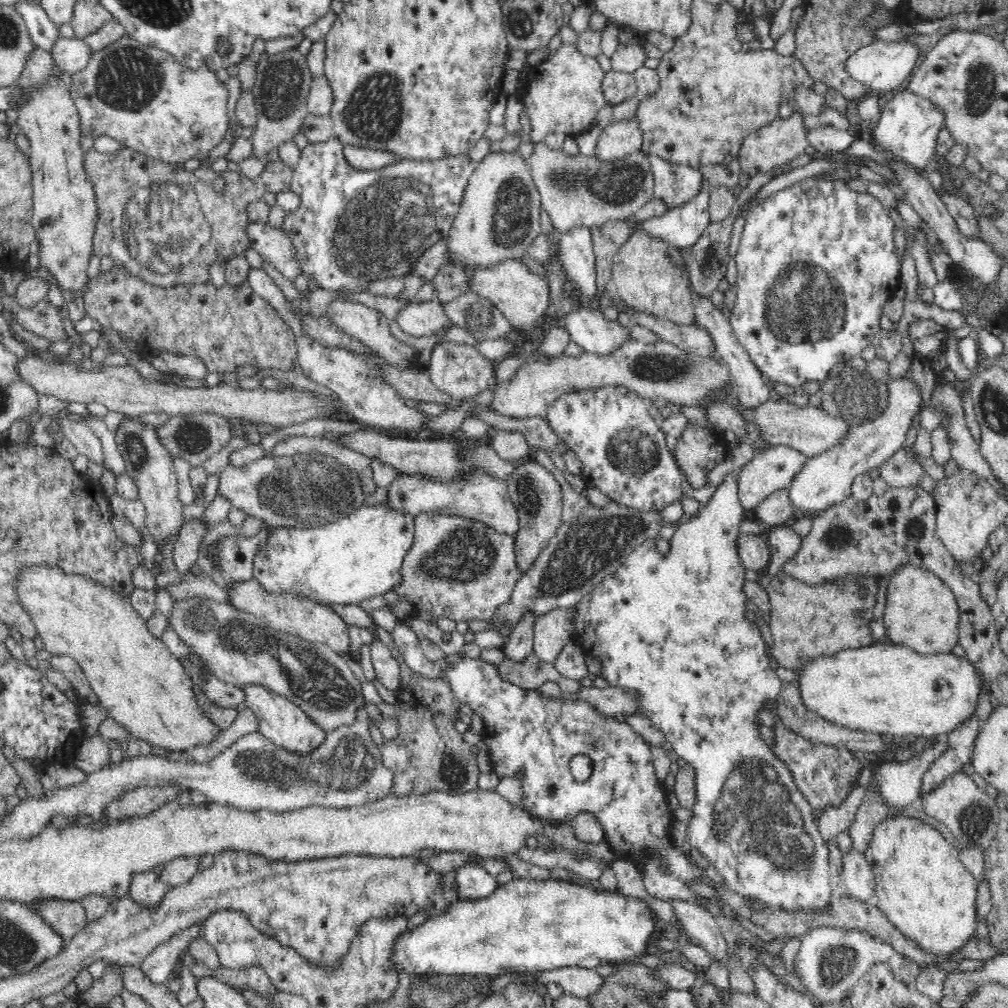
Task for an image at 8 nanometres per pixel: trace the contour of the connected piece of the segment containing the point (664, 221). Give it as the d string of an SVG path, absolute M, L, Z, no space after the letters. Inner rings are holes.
M711 168L705 170L705 174L702 176L702 186L700 186L700 192L684 203L680 207L673 207L666 214L661 217L652 217L648 220L642 220L642 222L636 222L636 220L631 220L631 217L626 217L622 219L624 223L630 223L632 225L632 231L640 230L650 233L650 236L662 238L674 247L679 247L681 250L687 250L693 244L698 242L700 236L702 236L703 230L710 224L709 215L709 200L712 186L715 185L713 180L713 173Z

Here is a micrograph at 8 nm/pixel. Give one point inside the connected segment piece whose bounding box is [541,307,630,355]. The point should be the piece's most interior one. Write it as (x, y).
(591, 331)

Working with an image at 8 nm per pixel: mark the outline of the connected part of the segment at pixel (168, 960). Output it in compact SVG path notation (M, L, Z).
M202 921L193 927L180 931L168 942L158 945L146 958L138 965L140 971L144 973L154 984L167 983L172 974L180 953L186 950L188 942L192 938L198 938L202 934Z

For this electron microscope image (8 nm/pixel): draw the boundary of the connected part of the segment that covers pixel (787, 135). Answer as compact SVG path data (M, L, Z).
M792 110L789 117L781 118L778 116L770 124L766 124L766 126L762 126L754 133L749 134L739 150L740 170L748 172L752 177L756 174L764 174L776 166L782 166L782 164L800 157L800 154L804 154L805 151L809 151L808 129L804 126L802 115L801 111Z

